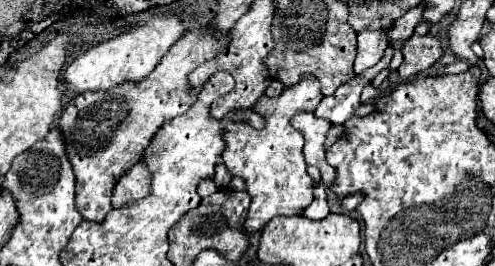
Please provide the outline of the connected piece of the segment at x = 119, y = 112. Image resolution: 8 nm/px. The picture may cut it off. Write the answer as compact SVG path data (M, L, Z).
M207 26L185 32L141 86L115 86L107 92L97 90L77 96L67 104L59 118L59 126L77 178L75 206L85 220L101 222L105 218L111 210L111 190L115 182L133 168L137 160L141 160L143 150L149 146L157 130L167 120L185 114L185 110L195 102L197 92L189 90L187 76L201 62L213 58L213 54L221 50L225 38L227 36L221 36L219 40L213 38Z

